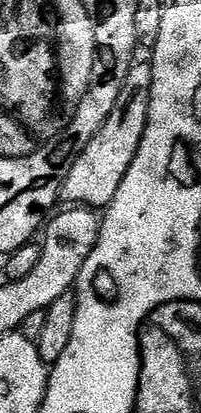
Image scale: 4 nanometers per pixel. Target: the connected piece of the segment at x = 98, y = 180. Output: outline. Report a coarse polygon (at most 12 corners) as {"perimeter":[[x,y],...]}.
{"perimeter":[[151,62],[118,101],[64,182],[68,205],[103,209],[146,133]]}

